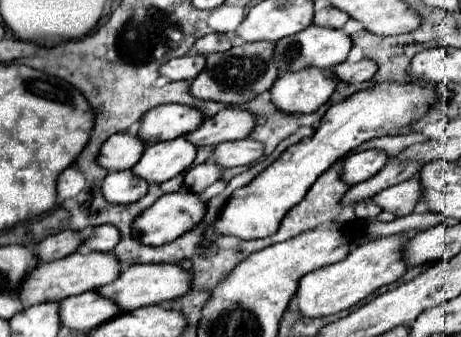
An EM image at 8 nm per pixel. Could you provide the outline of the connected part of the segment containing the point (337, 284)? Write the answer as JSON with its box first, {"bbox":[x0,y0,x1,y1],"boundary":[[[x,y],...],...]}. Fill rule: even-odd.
{"bbox":[298,234,414,318],"boundary":[[[400,234],[400,238],[380,238],[378,242],[364,242],[362,246],[356,246],[342,262],[322,266],[298,282],[298,310],[306,318],[316,316],[328,316],[336,314],[340,310],[346,310],[378,290],[380,286],[392,284],[398,278],[404,276],[408,270],[408,262],[404,258],[406,240],[410,240],[414,234]]]}

